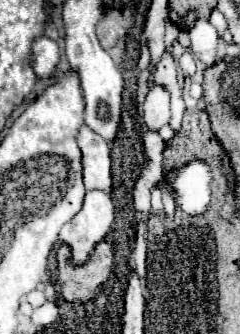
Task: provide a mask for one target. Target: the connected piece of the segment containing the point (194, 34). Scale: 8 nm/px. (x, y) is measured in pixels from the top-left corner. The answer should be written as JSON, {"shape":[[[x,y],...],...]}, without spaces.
{"shape":[[[199,18],[193,28],[189,28],[191,36],[191,50],[197,54],[203,66],[213,66],[217,60],[217,30],[209,20]]]}

